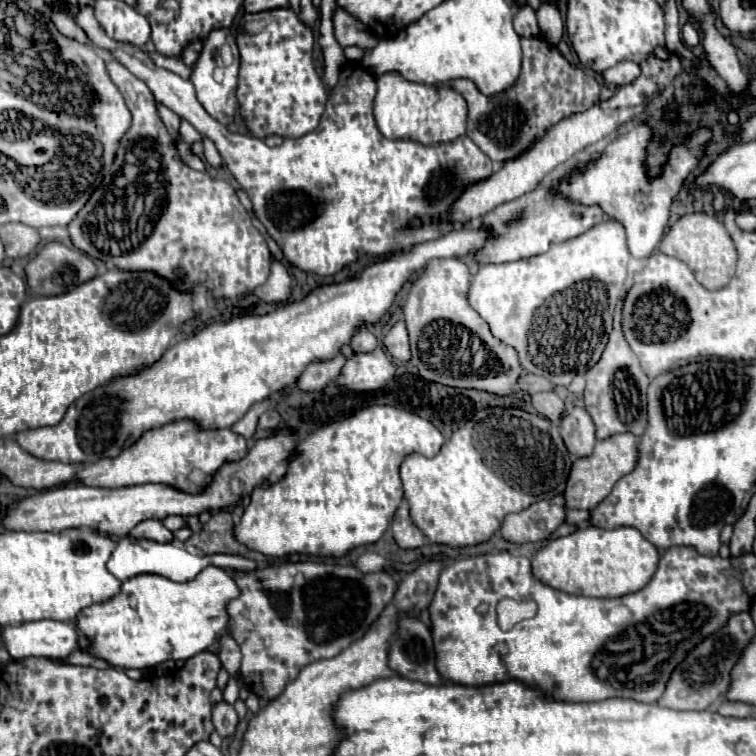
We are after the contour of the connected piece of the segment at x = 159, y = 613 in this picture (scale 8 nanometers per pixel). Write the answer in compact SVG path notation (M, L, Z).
M217 566L203 568L203 572L199 572L199 576L195 576L189 582L173 582L155 574L139 574L131 580L125 580L121 584L121 592L115 598L83 608L77 614L75 628L79 628L83 636L91 636L91 640L95 640L95 644L87 648L91 656L105 660L119 670L129 670L129 668L143 670L157 666L165 660L189 660L195 654L207 650L227 626L225 606L229 604L229 600L237 596L239 596L239 588L233 576Z

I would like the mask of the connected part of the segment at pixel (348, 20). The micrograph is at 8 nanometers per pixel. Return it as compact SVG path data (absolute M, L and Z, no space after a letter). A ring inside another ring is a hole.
M337 8L333 16L333 26L335 26L335 38L341 48L347 48L353 44L377 44L377 38L371 36L365 28L361 28L363 24L341 8Z

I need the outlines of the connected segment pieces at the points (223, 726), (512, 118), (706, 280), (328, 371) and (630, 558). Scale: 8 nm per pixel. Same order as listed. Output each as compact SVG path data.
M221 700L211 706L211 712L213 712L213 726L219 732L219 736L231 736L239 722L235 708L225 700Z
M543 38L523 40L521 74L509 90L485 96L465 78L453 80L451 86L461 92L469 106L467 136L499 166L531 150L533 144L547 134L547 128L553 128L559 120L573 116L575 112L585 112L595 106L601 96L601 84L597 78L583 72L579 66L569 64L569 60Z
M685 214L681 216L669 232L663 236L659 250L667 256L683 260L697 276L697 280L707 288L707 290L719 290L723 288L735 274L735 264L737 264L737 252L731 236L727 234L725 226L715 220L709 214Z
M335 354L331 360L315 360L315 362L311 362L297 380L299 390L303 390L303 392L321 390L323 386L327 386L331 380L335 380L339 376L339 370L341 370L343 364L345 364L343 354Z
M587 526L565 538L551 540L531 558L535 578L543 580L543 584L567 594L599 598L615 598L637 592L651 580L657 562L657 548L645 540L639 530L627 526L615 530Z

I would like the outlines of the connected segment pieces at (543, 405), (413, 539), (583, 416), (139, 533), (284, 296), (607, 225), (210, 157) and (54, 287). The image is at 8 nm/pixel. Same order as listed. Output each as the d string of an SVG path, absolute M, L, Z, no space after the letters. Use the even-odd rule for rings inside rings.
M537 392L537 394L531 394L531 404L533 408L537 410L537 414L549 418L551 422L559 422L561 414L563 414L563 400L555 394L555 392Z
M405 500L401 502L399 510L393 516L391 532L393 532L395 542L401 548L419 548L419 546L423 546L427 542L425 536L423 536L423 532L413 524L413 520L409 516L409 506L407 506Z
M579 406L569 408L563 414L559 428L561 428L565 446L573 456L581 458L581 456L589 456L593 452L593 446L597 442L595 424L593 424L591 416L587 416L585 408L579 408Z
M143 520L139 522L131 532L131 538L147 538L147 540L155 540L155 542L171 542L173 534L159 522L159 520Z
M273 260L271 274L265 284L255 288L255 296L261 298L263 302L271 302L271 304L279 304L279 302L285 302L291 298L291 276L281 262Z
M605 220L577 238L553 244L545 254L481 266L467 300L489 324L491 334L517 350L527 372L545 376L555 386L569 386L577 374L599 362L607 346L629 258L623 224Z
M207 137L203 138L204 156L209 165L219 168L222 166L222 158L215 144Z
M47 242L37 252L37 256L25 266L25 274L27 274L29 288L37 296L53 296L53 294L63 294L63 292L67 292L67 290L91 280L97 274L97 268L95 268L93 260L85 252L67 248L61 242Z

